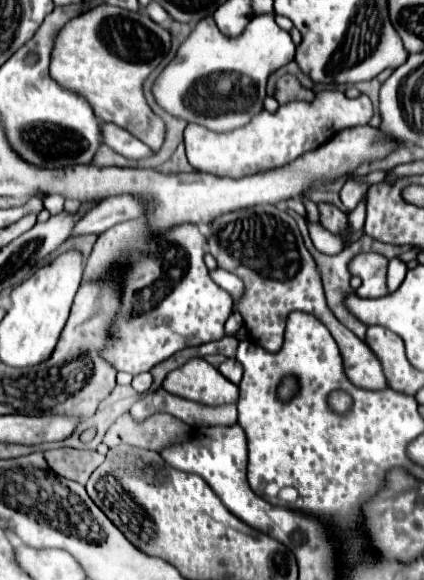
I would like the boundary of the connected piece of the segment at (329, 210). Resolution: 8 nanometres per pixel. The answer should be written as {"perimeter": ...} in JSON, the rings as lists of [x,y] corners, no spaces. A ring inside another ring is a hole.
{"perimeter":[[[318,203],[318,211],[320,211],[320,223],[328,231],[332,231],[332,233],[344,233],[348,229],[348,217],[336,205]]]}

